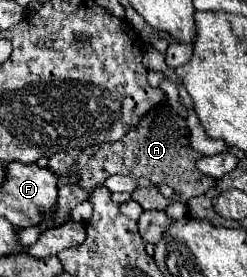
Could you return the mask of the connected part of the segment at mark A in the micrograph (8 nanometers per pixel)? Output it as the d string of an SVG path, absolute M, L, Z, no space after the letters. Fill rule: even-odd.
M163 105L157 109L151 109L139 123L137 129L131 129L121 141L117 143L103 143L103 145L93 145L87 149L79 151L63 151L55 153L49 157L49 169L59 177L59 217L61 219L47 219L47 225L63 225L69 221L71 209L87 199L91 195L91 187L103 183L103 175L129 175L133 179L145 177L151 181L151 187L147 189L135 189L133 191L133 201L137 201L143 209L165 209L167 205L173 203L173 199L167 199L159 193L159 185L169 185L175 191L175 201L187 203L187 199L195 195L203 195L215 185L215 179L209 175L201 175L197 171L195 161L201 159L203 155L193 151L189 147L189 129L183 117L175 113L169 105ZM69 173L79 173L81 179L79 183L67 183Z

